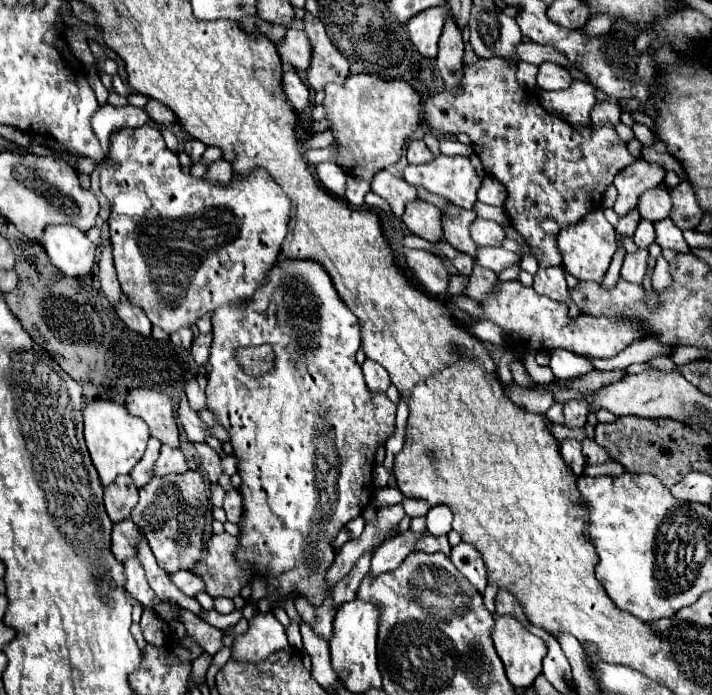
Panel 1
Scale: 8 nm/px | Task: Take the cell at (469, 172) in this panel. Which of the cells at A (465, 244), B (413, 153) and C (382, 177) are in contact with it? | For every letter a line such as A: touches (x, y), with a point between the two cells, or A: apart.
A: touches (461, 206)
B: touches (419, 164)
C: touches (407, 182)

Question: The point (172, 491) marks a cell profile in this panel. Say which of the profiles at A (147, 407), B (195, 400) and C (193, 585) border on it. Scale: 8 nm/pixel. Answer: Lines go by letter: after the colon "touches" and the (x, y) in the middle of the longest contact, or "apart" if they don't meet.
A: apart
B: apart
C: touches (181, 570)

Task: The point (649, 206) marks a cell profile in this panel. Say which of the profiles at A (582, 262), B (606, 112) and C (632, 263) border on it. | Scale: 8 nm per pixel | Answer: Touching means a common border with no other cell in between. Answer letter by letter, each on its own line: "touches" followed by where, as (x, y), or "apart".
A: apart
B: apart
C: apart

